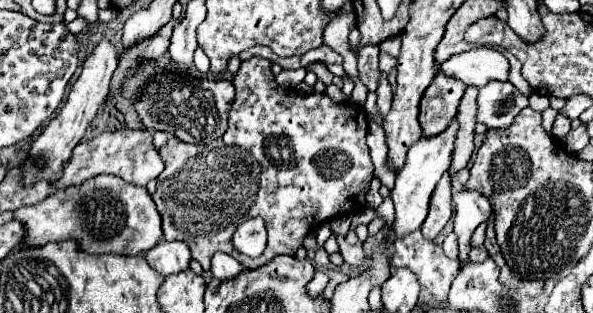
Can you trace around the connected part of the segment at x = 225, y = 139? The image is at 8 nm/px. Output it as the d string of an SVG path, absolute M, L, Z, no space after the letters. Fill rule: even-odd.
M253 57L241 63L239 73L233 77L235 101L229 111L229 129L219 141L209 145L189 145L179 139L171 139L159 149L165 163L163 173L157 177L157 191L153 201L163 217L163 233L167 241L185 241L191 255L207 271L213 253L223 251L235 257L245 269L261 267L275 255L295 255L303 245L307 231L319 227L331 217L341 213L361 213L367 209L367 191L373 177L373 161L365 141L367 113L363 107L349 101L335 103L325 93L299 95L293 89L281 89L275 83L267 59ZM251 217L261 217L267 225L269 241L259 259L239 255L231 243L235 227Z

